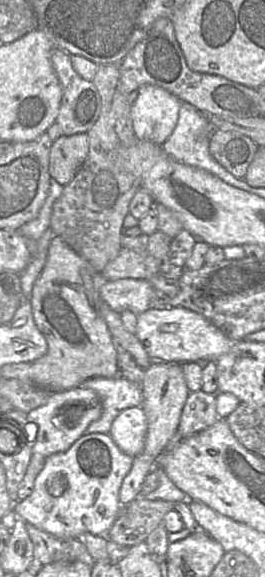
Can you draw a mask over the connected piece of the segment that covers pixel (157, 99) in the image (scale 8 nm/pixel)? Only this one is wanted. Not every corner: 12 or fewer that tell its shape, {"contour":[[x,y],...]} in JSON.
{"contour":[[139,88],[131,106],[136,139],[162,145],[181,101]]}

